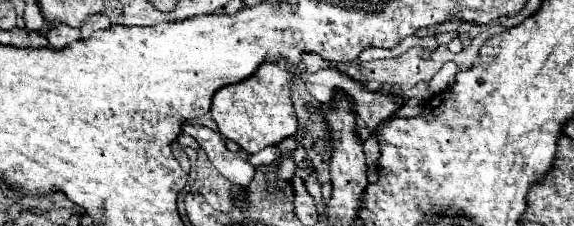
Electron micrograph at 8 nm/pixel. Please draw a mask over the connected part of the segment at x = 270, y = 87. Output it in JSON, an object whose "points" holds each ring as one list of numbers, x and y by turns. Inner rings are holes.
{"points":[[262,63,254,77,218,89,212,99,210,113,218,125,220,135,240,145,248,155,254,155,268,145,278,145,282,139,292,137,298,129,290,97,292,77,294,75,278,63]]}

